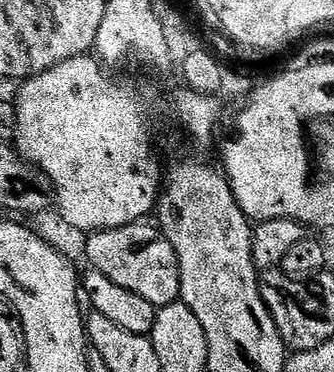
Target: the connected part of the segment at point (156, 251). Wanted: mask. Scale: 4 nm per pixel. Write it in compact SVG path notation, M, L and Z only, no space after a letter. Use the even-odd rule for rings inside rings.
M133 223L118 225L113 229L101 229L87 234L88 246L84 253L87 264L102 271L106 279L114 279L118 287L142 295L142 299L157 307L168 305L180 295L180 272L176 266L176 256L163 233L155 224Z

